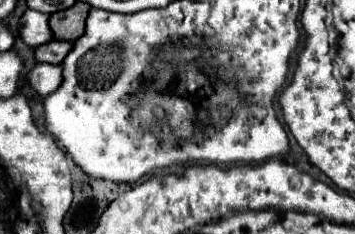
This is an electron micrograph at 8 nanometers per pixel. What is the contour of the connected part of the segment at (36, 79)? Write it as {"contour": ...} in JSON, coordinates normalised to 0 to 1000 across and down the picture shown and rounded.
{"contour":[[[107,269],[85,312],[79,312],[85,363],[118,406],[135,415],[175,363],[175,286],[169,278],[141,278],[141,269]]]}

